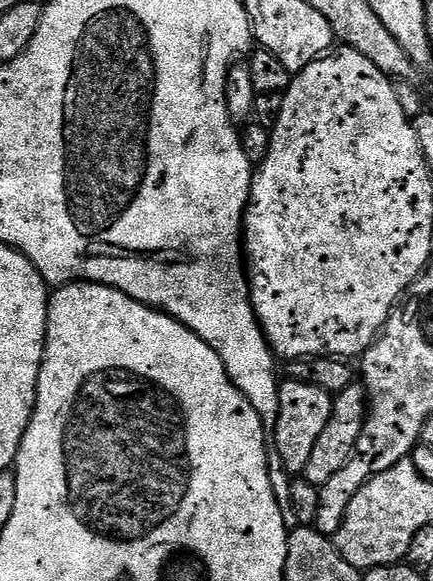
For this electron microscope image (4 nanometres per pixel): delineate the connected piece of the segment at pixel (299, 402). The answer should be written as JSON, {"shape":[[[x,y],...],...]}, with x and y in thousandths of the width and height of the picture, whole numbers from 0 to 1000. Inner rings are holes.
{"shape":[[[654,654],[642,664],[647,680],[647,714],[637,721],[637,735],[628,740],[628,773],[642,778],[642,793],[670,818],[704,816],[711,790],[730,769],[730,761],[758,735],[758,721],[767,721],[769,682],[721,659]]]}

